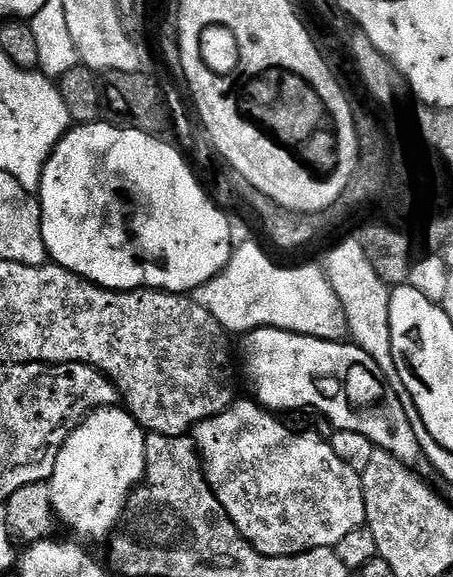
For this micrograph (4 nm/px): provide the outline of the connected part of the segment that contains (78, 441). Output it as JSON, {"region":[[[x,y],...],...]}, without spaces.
{"region":[[[120,405],[87,415],[67,436],[47,485],[56,521],[89,542],[101,542],[118,529],[129,496],[145,477],[146,431]]]}

